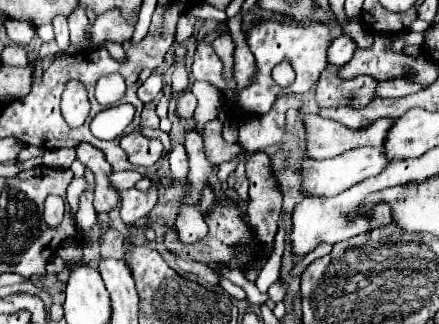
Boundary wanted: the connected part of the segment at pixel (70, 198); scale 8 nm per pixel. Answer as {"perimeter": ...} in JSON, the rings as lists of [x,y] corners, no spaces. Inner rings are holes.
{"perimeter":[[[85,177],[74,178],[67,188],[66,200],[71,207],[71,212],[75,219],[78,210],[79,197],[83,194],[87,187]]]}

